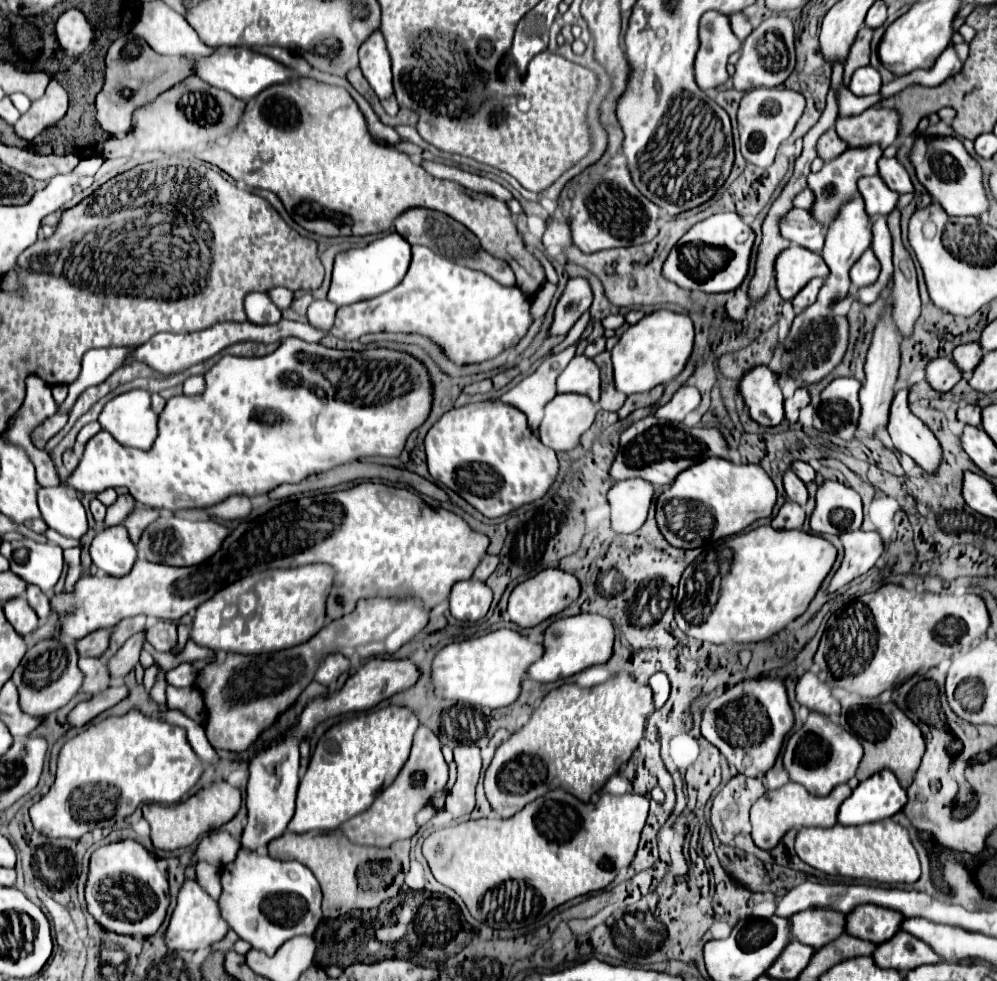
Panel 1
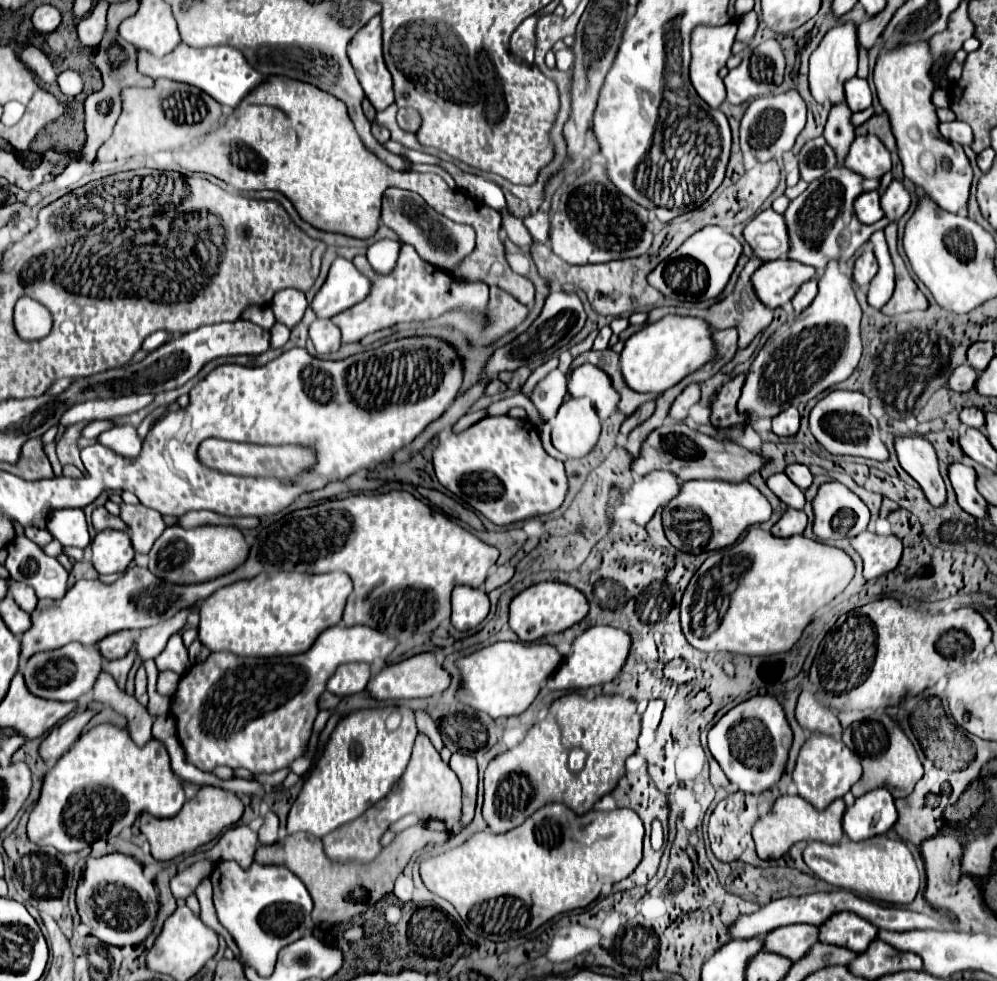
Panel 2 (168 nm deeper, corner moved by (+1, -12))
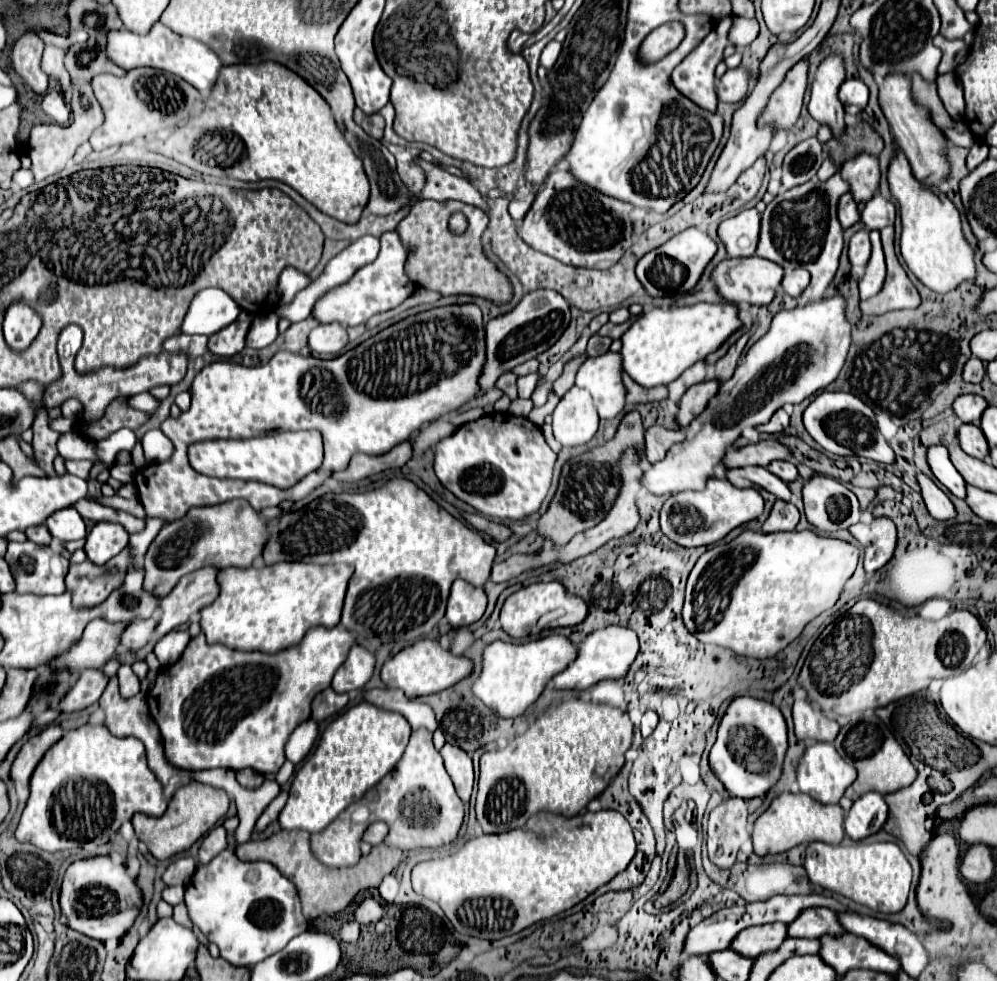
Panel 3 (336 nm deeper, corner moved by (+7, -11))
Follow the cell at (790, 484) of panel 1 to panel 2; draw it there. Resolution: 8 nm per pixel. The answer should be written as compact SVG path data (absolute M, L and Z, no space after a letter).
M773 474L769 476L767 480L767 486L789 506L789 508L795 508L795 510L803 510L805 506L805 496L803 496L803 490L799 490L789 478L787 474Z

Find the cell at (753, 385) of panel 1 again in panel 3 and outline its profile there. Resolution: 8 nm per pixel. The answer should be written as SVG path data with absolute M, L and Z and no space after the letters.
M715 379L689 387L689 391L681 397L679 411L675 415L679 429L685 429L689 425L689 421L695 419L707 407L709 399L717 393L717 387L719 387L719 381L715 381Z

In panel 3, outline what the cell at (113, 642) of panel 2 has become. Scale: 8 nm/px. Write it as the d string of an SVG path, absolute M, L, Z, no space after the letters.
M153 617L133 621L127 627L127 631L121 635L121 645L125 645L127 649L141 649L153 637L155 627L157 627L157 619L153 619Z

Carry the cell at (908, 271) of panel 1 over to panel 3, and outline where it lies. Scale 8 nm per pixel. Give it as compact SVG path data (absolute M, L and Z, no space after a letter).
M893 227L881 229L881 239L883 239L883 249L885 249L885 261L887 261L887 277L883 289L861 301L861 313L865 315L883 315L889 311L897 309L913 309L919 307L921 299L917 289L913 287L911 279L907 277L905 269L901 267L895 249L893 249Z

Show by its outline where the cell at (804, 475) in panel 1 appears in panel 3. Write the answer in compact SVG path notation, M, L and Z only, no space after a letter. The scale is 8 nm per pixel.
M773 461L773 463L769 463L767 469L773 475L777 475L779 479L783 479L785 483L795 481L795 477L797 477L797 467L793 463L789 463L789 461Z

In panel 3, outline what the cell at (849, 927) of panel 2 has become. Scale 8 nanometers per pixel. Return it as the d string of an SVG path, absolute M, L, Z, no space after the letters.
M809 907L787 925L787 937L819 939L821 935L841 935L843 927L835 919L835 911L827 907Z

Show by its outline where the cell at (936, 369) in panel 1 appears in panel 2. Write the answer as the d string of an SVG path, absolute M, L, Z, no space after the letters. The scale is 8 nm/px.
M963 364L951 372L951 376L947 380L947 388L953 392L969 392L973 388L975 380L977 380L975 370L971 366Z

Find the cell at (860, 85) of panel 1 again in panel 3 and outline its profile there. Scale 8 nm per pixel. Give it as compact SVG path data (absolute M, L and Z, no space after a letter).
M847 79L847 81L841 83L837 97L839 97L845 113L857 115L865 109L869 91L867 91L867 85L861 79Z

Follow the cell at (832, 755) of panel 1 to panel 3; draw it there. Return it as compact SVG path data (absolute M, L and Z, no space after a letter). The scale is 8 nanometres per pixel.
M831 743L809 745L797 767L799 789L821 803L839 803L855 777L857 771L841 759Z

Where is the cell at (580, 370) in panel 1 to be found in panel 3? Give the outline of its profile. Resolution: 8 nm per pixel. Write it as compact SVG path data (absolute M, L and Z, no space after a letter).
M607 351L599 357L587 357L577 371L575 385L591 393L601 419L613 419L625 407L627 389L623 385L621 373L623 359L613 351Z

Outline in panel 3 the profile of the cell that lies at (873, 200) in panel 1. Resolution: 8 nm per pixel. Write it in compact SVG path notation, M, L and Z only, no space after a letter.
M845 193L841 199L839 199L839 205L837 205L837 217L839 217L839 223L843 229L855 225L861 215L859 215L859 209L857 209L857 203L853 201L853 197L849 193Z

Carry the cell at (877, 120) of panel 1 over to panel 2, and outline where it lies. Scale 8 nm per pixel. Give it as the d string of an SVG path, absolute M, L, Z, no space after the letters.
M865 134L853 140L849 154L845 156L845 166L867 178L881 178L891 170L891 156L877 136Z

